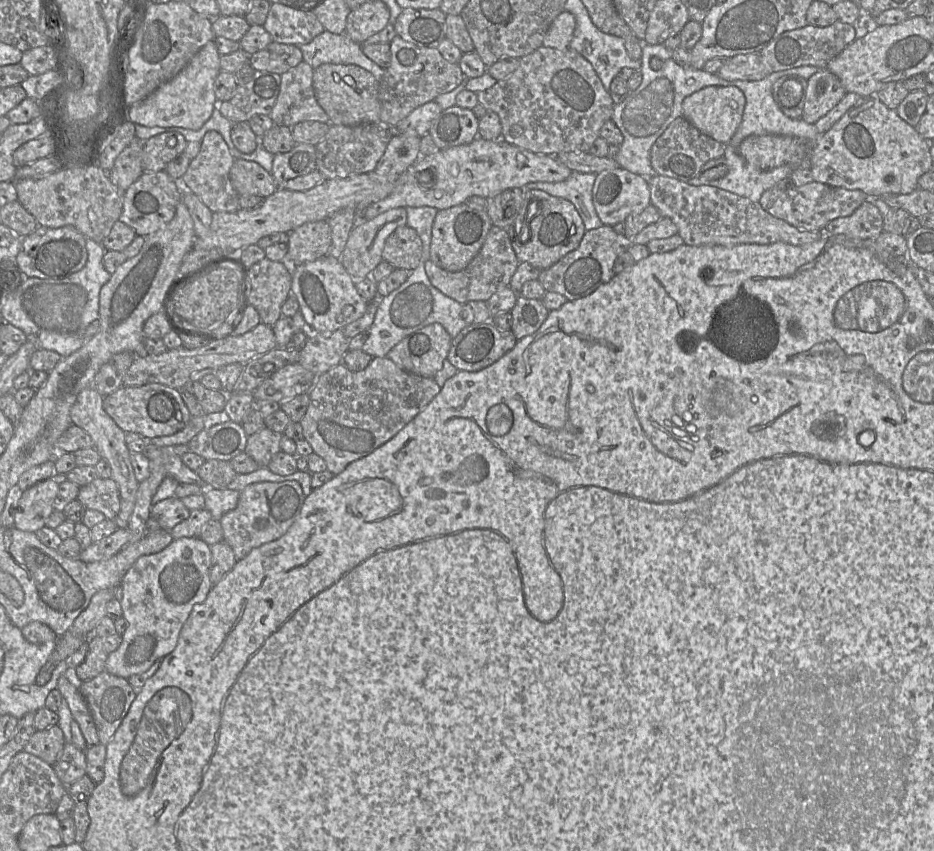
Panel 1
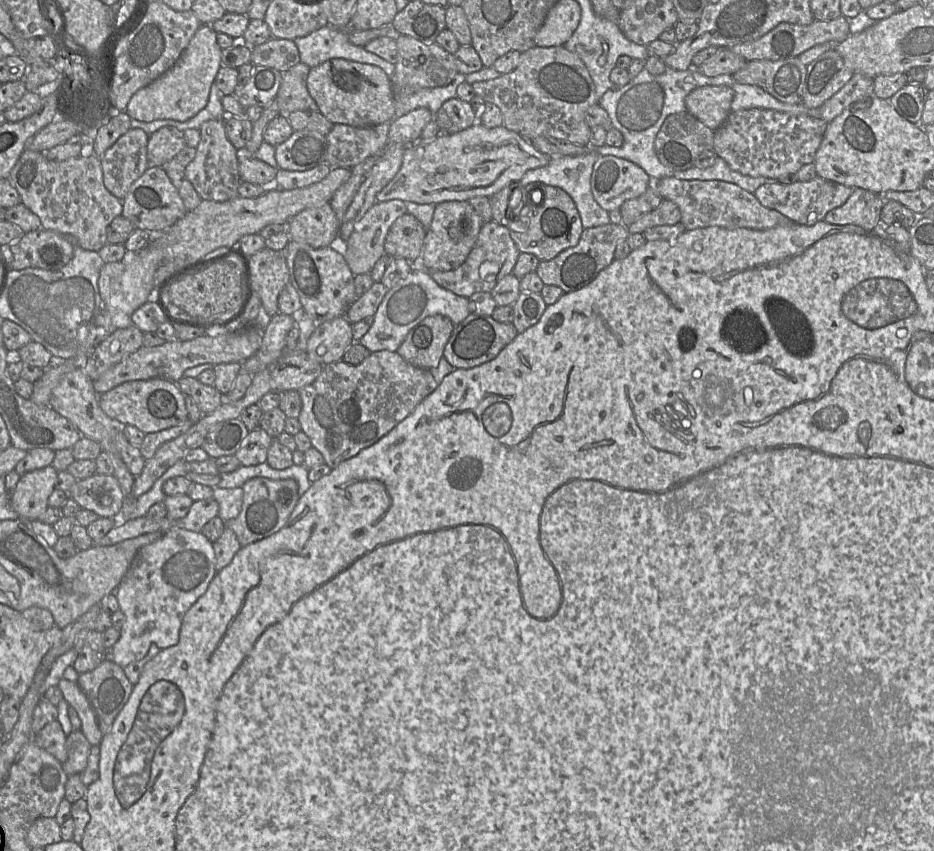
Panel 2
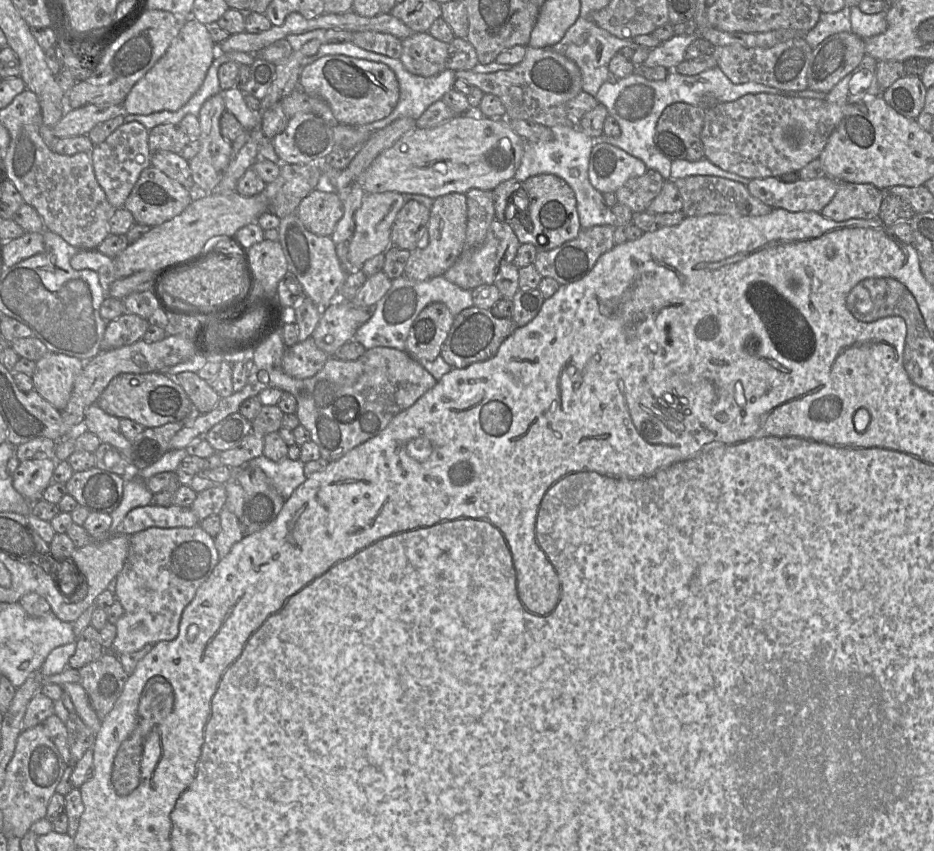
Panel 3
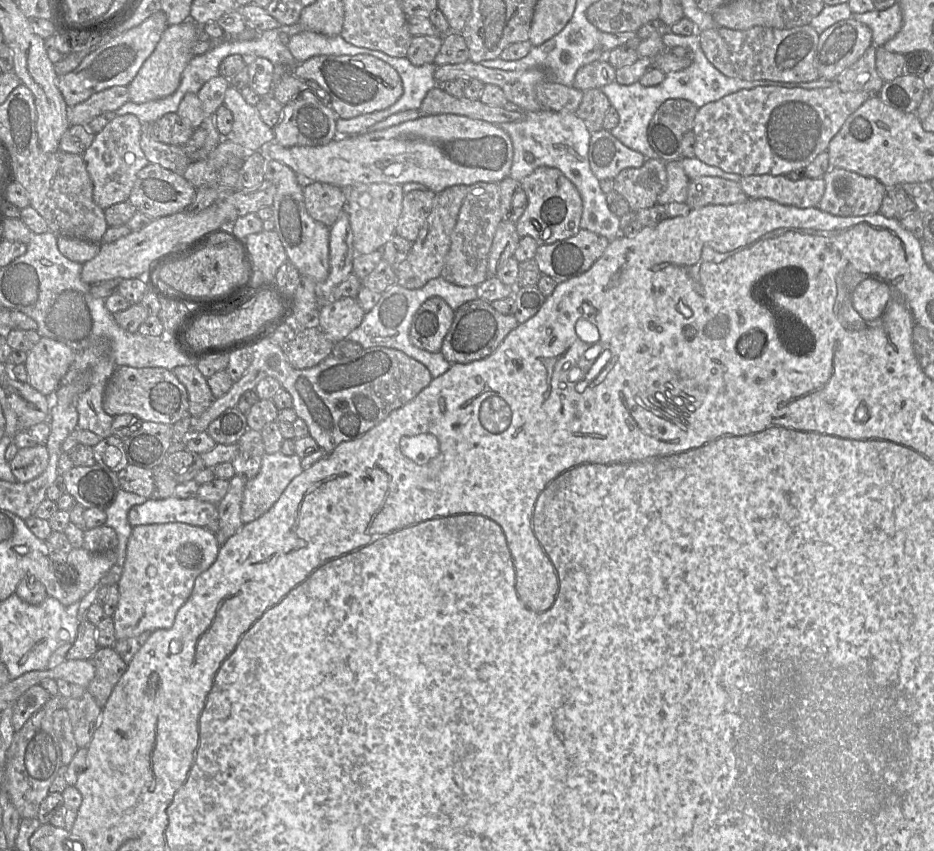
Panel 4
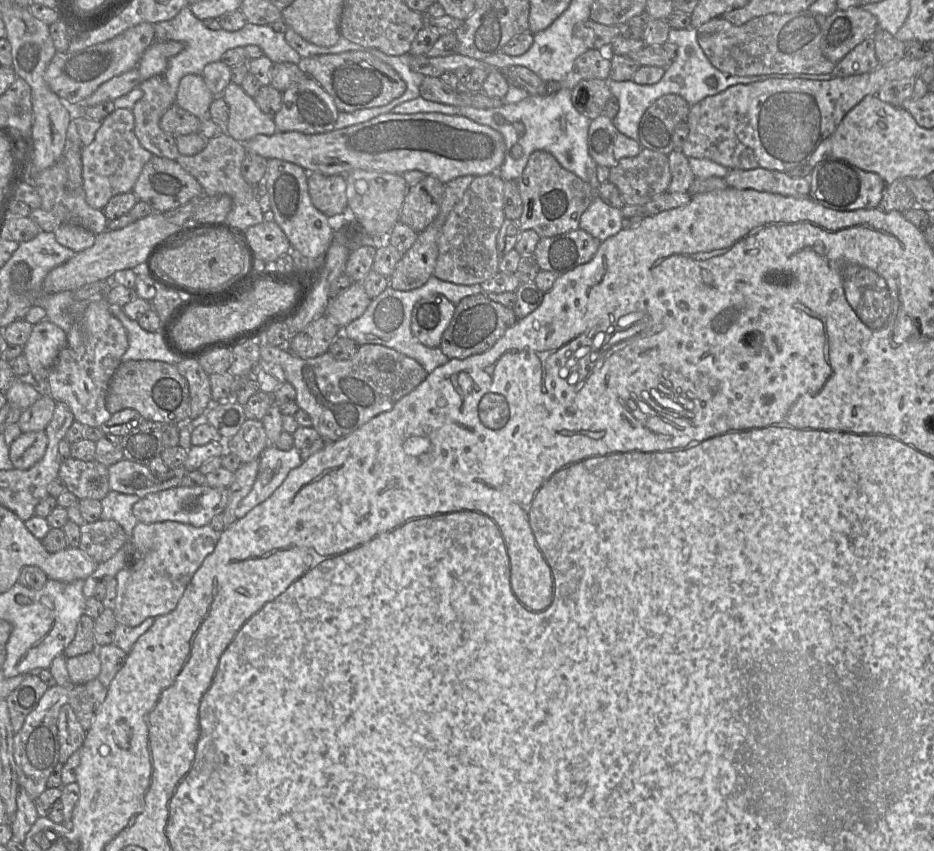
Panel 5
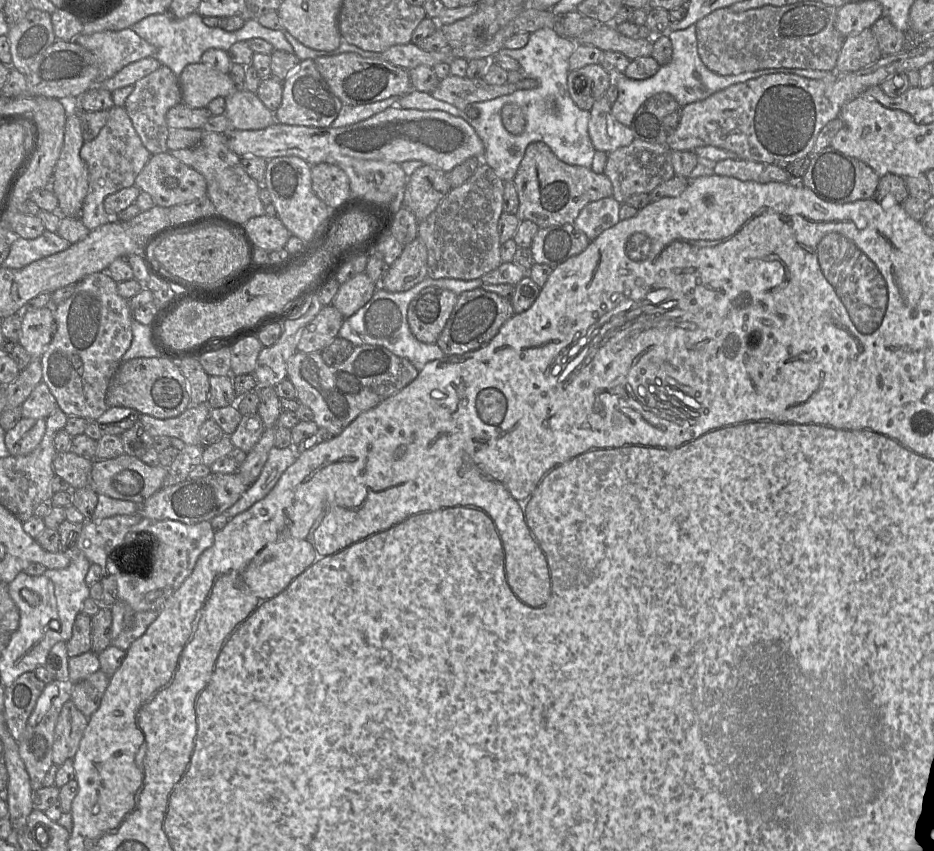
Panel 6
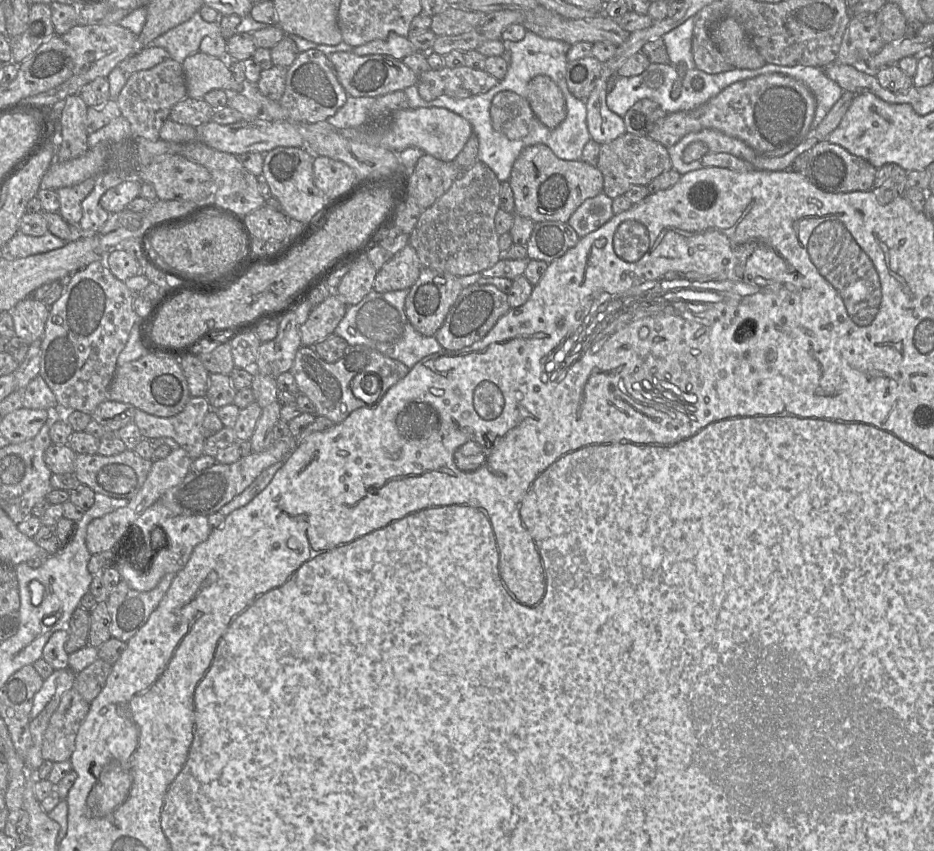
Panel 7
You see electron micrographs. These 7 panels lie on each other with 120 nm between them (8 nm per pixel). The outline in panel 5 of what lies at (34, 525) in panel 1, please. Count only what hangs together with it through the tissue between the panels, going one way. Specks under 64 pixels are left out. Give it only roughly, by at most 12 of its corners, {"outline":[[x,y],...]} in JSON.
{"outline":[[45,430],[21,433],[9,446],[16,469],[27,470],[45,454]]}

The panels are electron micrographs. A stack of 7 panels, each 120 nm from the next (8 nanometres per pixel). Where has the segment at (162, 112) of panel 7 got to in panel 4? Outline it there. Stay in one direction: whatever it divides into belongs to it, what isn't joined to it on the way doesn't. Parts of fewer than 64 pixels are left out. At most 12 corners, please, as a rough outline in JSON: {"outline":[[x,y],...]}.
{"outline":[[143,123],[140,147],[150,163],[184,175],[190,157],[181,146],[151,136]]}

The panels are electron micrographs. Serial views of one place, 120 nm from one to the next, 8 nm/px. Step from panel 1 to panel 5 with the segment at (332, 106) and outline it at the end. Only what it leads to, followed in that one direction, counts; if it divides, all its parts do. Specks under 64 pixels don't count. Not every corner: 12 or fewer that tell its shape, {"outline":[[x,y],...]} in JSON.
{"outline":[[365,52],[314,55],[297,65],[339,112],[384,106],[405,82]]}

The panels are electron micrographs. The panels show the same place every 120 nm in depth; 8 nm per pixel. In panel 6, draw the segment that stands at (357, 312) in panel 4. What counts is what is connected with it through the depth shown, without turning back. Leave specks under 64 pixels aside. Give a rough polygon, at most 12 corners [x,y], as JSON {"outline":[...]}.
{"outline":[[365,272],[340,284],[330,305],[348,318],[377,285]]}

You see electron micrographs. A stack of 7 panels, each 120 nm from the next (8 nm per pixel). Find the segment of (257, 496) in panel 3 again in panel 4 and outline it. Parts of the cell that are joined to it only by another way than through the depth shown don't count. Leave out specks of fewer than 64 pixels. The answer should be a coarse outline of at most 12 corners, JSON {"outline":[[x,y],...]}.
{"outline":[[248,428],[232,460],[236,475],[252,479],[265,453],[261,431]]}

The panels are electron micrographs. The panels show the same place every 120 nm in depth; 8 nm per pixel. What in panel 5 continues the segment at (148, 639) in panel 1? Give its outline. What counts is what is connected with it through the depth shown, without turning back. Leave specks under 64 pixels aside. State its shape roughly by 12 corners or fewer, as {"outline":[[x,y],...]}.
{"outline":[[138,522],[115,576],[117,623],[177,607],[220,533]]}

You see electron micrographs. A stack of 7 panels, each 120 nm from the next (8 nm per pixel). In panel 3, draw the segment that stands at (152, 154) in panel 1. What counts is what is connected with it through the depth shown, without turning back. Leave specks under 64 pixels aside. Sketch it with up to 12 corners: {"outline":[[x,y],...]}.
{"outline":[[161,124],[148,134],[151,154],[179,153],[191,141],[179,124]]}

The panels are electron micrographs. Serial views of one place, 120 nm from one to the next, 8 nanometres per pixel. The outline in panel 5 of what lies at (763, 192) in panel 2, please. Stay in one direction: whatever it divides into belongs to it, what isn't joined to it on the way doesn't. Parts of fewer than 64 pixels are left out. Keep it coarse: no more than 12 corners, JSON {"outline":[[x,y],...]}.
{"outline":[[731,169],[724,181],[786,197],[808,197],[809,177]]}

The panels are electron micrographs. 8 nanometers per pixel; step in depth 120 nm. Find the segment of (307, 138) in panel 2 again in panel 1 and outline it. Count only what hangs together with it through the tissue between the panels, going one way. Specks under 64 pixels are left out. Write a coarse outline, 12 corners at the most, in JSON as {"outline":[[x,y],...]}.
{"outline":[[296,143],[274,155],[278,188],[317,169],[316,147]]}

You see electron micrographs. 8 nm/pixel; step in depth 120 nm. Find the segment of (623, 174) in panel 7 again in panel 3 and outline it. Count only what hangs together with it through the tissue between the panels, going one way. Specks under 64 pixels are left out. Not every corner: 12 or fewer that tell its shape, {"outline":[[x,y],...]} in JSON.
{"outline":[[648,169],[615,192],[634,213],[644,212],[664,181]]}

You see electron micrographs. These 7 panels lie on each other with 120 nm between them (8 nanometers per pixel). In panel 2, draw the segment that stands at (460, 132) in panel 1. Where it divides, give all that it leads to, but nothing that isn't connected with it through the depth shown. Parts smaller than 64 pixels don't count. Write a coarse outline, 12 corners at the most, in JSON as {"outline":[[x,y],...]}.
{"outline":[[457,97],[434,115],[441,135],[478,122],[471,104]]}

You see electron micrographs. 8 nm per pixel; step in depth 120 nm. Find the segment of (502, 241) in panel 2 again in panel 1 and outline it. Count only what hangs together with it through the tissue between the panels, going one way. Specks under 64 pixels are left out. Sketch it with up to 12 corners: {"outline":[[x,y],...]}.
{"outline":[[492,225],[466,268],[427,260],[435,288],[463,305],[510,285],[519,261],[508,232]]}

